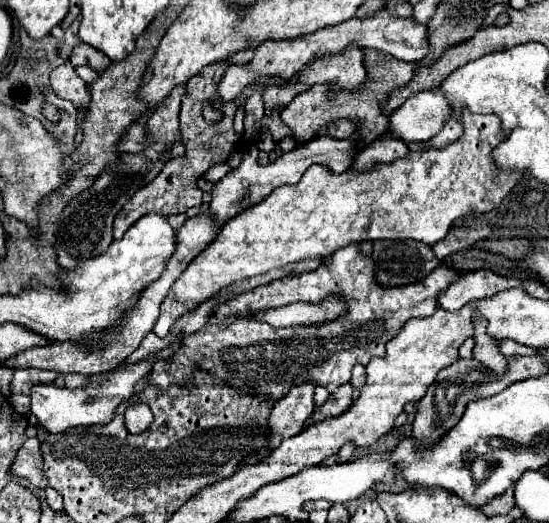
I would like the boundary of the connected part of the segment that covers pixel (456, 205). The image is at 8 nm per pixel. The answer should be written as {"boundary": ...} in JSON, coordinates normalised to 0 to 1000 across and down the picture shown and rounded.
{"boundary":[[[843,205],[836,231],[843,239],[843,258],[829,273],[818,273],[803,285],[745,289],[738,300],[712,312],[683,312],[672,327],[643,323],[628,331],[607,331],[596,319],[566,315],[545,350],[505,358],[486,380],[417,419],[403,434],[392,465],[384,465],[366,488],[359,488],[330,522],[330,530],[315,541],[308,564],[293,579],[293,602],[279,625],[279,637],[286,637],[290,644],[304,644],[330,602],[337,602],[341,595],[428,537],[479,526],[494,514],[508,514],[548,495],[577,488],[596,491],[614,472],[628,472],[632,465],[647,461],[756,457],[778,468],[792,468],[814,449],[818,434],[832,419],[854,407],[872,411],[902,400],[934,361],[934,354],[953,338],[949,327],[913,327],[894,300],[898,285],[916,270],[923,254],[913,247],[913,228],[905,220],[862,220],[851,205]]]}

